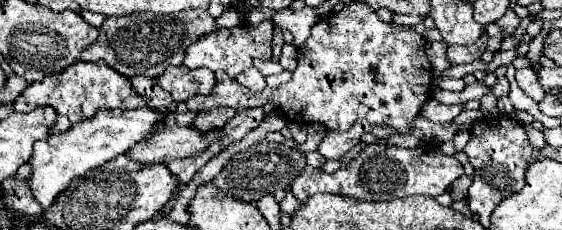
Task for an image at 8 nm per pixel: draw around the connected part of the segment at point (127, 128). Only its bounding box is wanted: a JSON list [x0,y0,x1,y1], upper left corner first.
[27,108,163,208]

